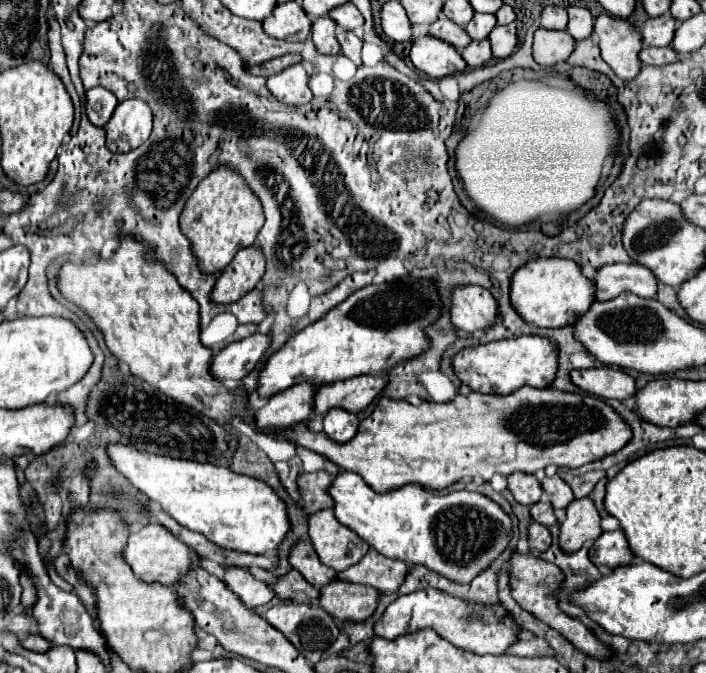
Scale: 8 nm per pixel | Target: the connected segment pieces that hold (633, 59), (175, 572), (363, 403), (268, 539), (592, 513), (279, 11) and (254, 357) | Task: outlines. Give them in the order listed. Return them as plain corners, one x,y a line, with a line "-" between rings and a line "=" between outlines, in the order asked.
602,14
594,20
594,32
600,40
604,62
622,80
632,80
640,72
638,52
642,50
640,32
622,18
=
148,524
140,532
130,534
128,544
122,550
122,558
130,564
130,568
134,570
134,574
140,580
144,580
148,584
158,582
158,584
166,584
166,586
172,586
178,576
188,572
186,568
192,568
196,564
194,556
190,556
190,554
192,552
188,548
184,548
184,544
180,544
180,540
176,540
176,536
172,536
170,532
164,532
164,528
160,528
158,524
=
356,376
356,380
342,380
340,384
326,384
314,396
312,416
322,416
332,408
348,412
364,410
382,390
384,376
=
120,442
106,444
106,454
114,468
136,490
144,492
152,502
160,504
160,508
180,526
204,534
220,548
248,554
268,554
278,548
290,530
284,502
272,492
268,484
256,478
242,476
214,464
140,452
134,446
=
590,498
574,500
570,508
566,508
566,516
560,524
560,548
562,552
578,552
584,544
592,544
596,536
600,536
600,516
=
298,2
280,4
268,18
262,20
262,28
268,36
288,42
304,42
308,38
310,26
312,22
=
252,334
244,340
232,342
214,354
210,362
210,372
220,382
228,380
240,382
250,370
254,370
256,362
262,358
268,346
270,346
268,334

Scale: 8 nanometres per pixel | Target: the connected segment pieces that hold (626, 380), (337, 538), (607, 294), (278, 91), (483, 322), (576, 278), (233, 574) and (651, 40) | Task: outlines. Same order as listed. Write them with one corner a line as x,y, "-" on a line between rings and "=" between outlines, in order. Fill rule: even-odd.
588,368
588,370
572,370
570,380
574,386
582,388
586,394
596,398
632,398
636,392
636,382
622,370
614,368
=
330,508
308,516
308,536
310,536
312,544
314,544
314,550
316,550
318,558
320,558
320,562
330,566
336,572
342,572
342,570
350,568
352,564
356,564
368,552
368,544
364,540
360,540
350,528
344,528
344,524
340,524
332,516
=
604,264
596,270
594,276
594,298
606,302
616,298
622,292
632,292
640,298
656,296
656,278
652,272
644,270
640,264
=
292,64
290,68
272,74
266,80
266,86
276,100
292,106
302,106
312,100
312,92
308,88
308,76
302,68
302,64
=
456,286
452,290
450,320
456,328
466,332
486,330
496,322
498,304
494,296
480,286
-
458,288
462,288
458,292
=
532,258
510,276
510,302
522,320
538,328
562,328
588,312
592,300
592,278
582,276
580,266
564,258
=
226,568
224,584
242,600
246,608
256,608
268,604
274,598
274,592
266,582
256,580
248,570
242,568
=
662,14
658,18
648,18
642,26
644,46
670,46
674,30
676,30
676,20
672,20
672,16
668,14

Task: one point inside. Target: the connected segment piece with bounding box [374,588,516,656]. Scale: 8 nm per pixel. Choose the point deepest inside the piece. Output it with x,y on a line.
492,634

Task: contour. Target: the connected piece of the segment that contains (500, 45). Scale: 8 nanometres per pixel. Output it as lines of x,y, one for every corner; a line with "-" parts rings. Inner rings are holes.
506,24
506,26
494,26
490,36
488,36
490,44
492,44
492,56
494,58
506,58
512,54
514,46
516,46
516,26
514,24

